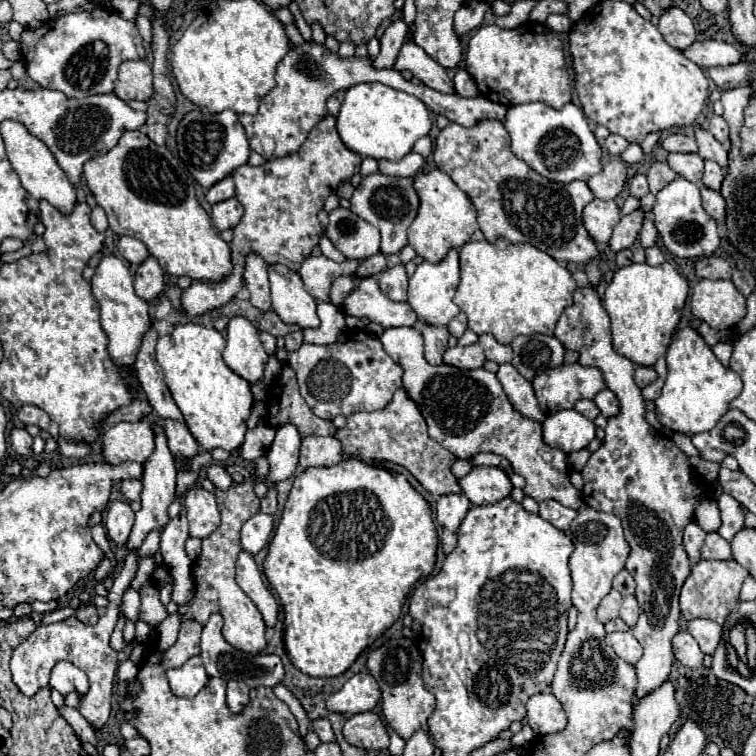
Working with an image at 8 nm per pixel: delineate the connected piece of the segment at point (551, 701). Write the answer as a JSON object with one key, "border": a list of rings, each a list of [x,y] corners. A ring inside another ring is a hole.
{"border":[[[540,692],[536,696],[532,696],[526,704],[528,714],[528,726],[538,734],[538,736],[546,736],[546,734],[558,734],[566,728],[566,714],[562,704],[554,698],[554,694],[550,692]]]}

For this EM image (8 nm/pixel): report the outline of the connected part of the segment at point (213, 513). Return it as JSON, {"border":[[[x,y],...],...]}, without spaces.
{"border":[[[192,486],[186,492],[184,508],[188,514],[192,538],[206,538],[218,528],[220,512],[216,506],[216,498],[212,492],[204,490],[202,486]]]}

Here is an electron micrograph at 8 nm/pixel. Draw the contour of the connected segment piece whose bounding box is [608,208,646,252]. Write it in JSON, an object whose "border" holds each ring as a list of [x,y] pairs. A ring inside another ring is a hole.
{"border":[[[638,208],[638,210],[634,210],[632,214],[620,218],[620,222],[616,224],[614,234],[612,234],[610,242],[608,242],[614,252],[620,252],[620,250],[630,248],[630,246],[634,244],[634,240],[638,238],[638,232],[640,232],[640,228],[642,228],[644,216],[646,216],[644,210]]]}

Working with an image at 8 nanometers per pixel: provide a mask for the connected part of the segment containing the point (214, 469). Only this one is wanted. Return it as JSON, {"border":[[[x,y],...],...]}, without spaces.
{"border":[[[210,464],[208,466],[208,478],[214,482],[216,488],[220,490],[228,490],[232,486],[232,476],[226,472],[224,466],[220,464]]]}

